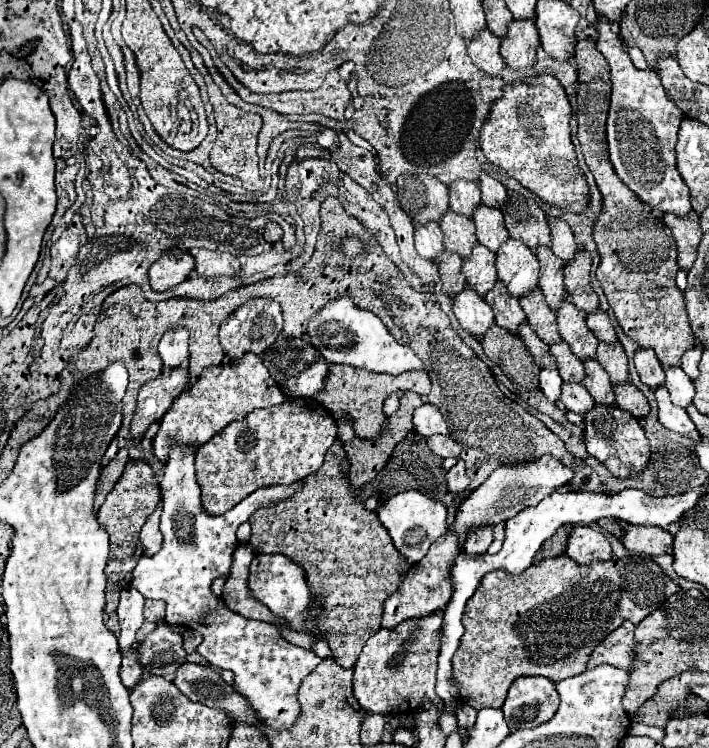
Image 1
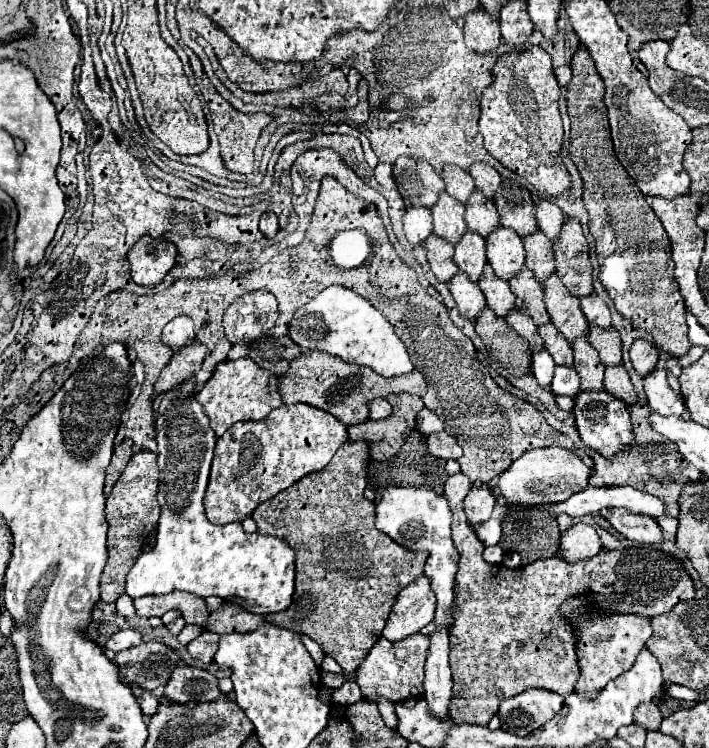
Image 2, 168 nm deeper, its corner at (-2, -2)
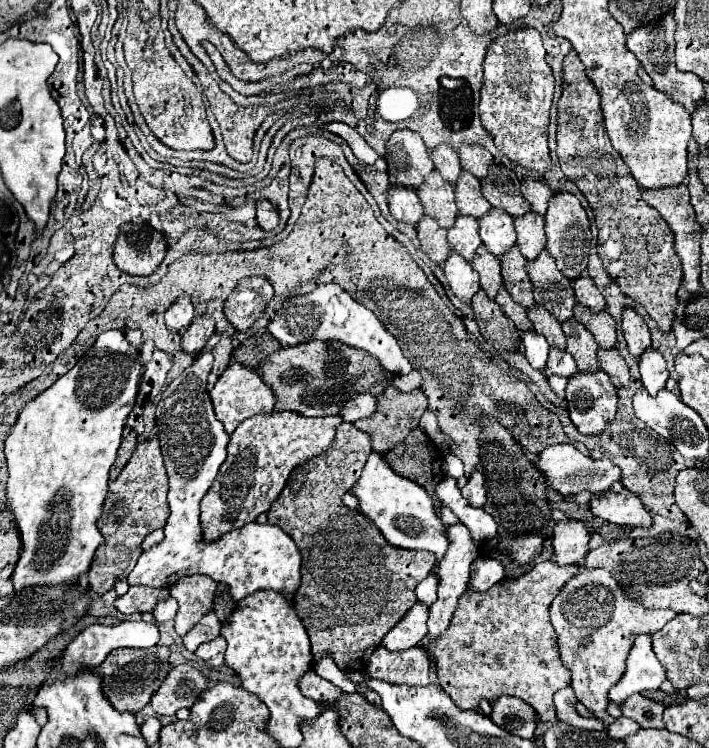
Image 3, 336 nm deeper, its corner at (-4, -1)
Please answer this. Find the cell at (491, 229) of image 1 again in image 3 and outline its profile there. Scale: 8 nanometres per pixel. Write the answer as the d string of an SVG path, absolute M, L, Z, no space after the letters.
M462 171L462 177L454 183L454 195L458 211L464 215L480 219L490 209L490 203L486 203L484 195L480 193L480 181L468 171Z

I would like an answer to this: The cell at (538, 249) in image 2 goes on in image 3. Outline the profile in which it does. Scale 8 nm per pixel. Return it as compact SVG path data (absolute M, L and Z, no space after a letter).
M526 213L526 217L516 217L514 219L514 229L518 233L516 245L520 253L526 259L536 259L538 253L546 245L546 235L544 235L544 217L538 217L538 213Z

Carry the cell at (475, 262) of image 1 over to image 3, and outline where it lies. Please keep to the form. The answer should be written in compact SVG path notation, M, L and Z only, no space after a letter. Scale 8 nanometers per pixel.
M458 215L452 229L448 229L448 243L452 251L462 255L466 261L472 261L474 251L482 243L478 235L478 221L470 215Z

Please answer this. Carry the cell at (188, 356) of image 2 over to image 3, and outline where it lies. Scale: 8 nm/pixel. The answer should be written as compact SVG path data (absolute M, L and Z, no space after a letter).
M196 317L182 335L182 349L190 355L200 353L212 333L214 333L214 319L212 317Z

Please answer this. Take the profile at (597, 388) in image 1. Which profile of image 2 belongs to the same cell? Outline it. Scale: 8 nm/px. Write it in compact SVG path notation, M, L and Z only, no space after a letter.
M578 338L574 344L574 368L582 378L582 390L602 390L604 388L604 364L598 352L590 346L586 338Z

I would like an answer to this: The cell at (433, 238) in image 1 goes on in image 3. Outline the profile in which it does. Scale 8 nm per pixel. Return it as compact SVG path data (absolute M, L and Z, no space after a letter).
M390 185L386 199L388 199L388 207L394 219L408 223L412 227L418 225L418 221L424 215L424 209L412 189L406 189L402 185Z

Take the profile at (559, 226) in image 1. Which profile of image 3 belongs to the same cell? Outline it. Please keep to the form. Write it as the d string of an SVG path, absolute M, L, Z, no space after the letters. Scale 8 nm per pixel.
M524 177L522 179L522 195L526 197L526 201L530 203L534 213L544 215L548 201L552 199L552 189L548 185L544 185L542 181L538 181L536 177Z

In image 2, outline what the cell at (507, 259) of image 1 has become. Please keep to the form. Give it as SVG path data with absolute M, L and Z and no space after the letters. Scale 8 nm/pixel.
M504 226L496 228L486 238L486 256L488 264L502 280L516 278L516 274L520 274L522 266L526 264L522 238L514 230Z

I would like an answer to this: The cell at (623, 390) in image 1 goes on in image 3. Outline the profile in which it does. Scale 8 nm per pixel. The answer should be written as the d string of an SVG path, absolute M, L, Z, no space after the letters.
M612 347L612 349L598 349L598 363L600 363L600 369L604 369L614 387L624 387L628 381L630 381L630 373L628 373L628 365L624 363L624 359L620 357L618 349Z

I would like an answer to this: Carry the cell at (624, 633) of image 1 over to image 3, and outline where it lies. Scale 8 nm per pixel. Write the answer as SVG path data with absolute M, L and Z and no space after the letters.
M582 569L554 597L550 605L550 623L556 631L560 659L570 669L570 687L576 699L610 727L614 717L606 713L608 691L618 683L626 669L630 645L640 633L654 633L676 617L672 609L646 609L630 597L606 569Z

